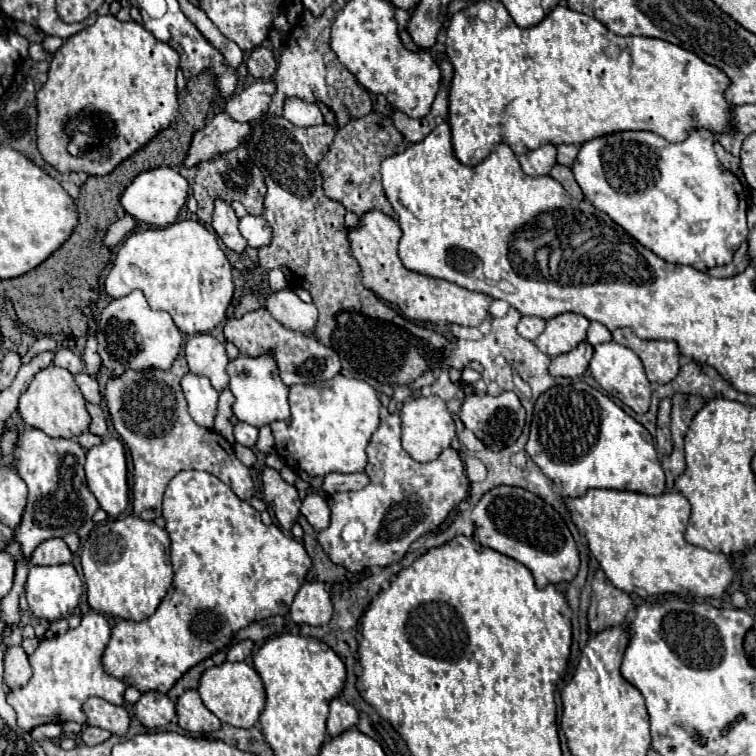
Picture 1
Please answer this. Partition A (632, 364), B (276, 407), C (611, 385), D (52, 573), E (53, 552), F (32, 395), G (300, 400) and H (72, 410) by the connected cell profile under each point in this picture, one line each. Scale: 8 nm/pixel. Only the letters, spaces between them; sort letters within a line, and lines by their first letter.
A C
B
D
E
F H
G

